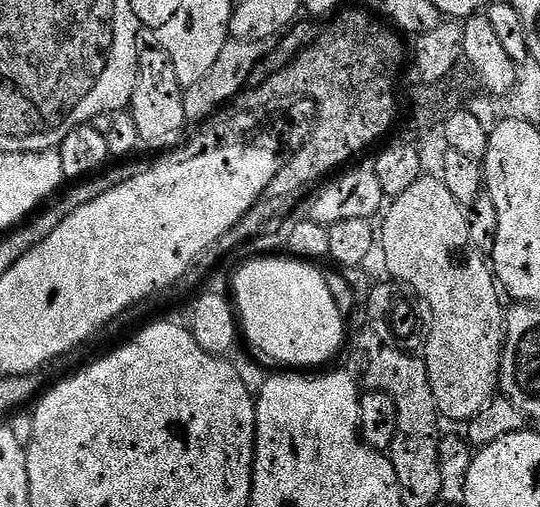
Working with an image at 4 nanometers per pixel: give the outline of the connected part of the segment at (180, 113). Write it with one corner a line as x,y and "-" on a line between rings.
157,49
139,52
134,68
130,114
140,134
140,143
144,147
146,145
152,151
168,151
179,145
180,138
184,135
184,127
186,128
188,123
184,108
185,94
185,88
180,86
167,51

